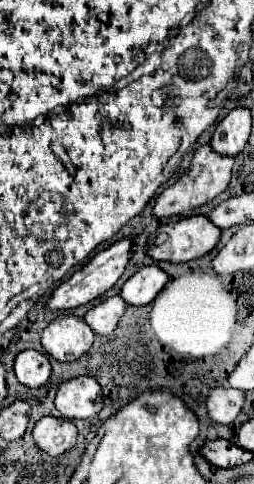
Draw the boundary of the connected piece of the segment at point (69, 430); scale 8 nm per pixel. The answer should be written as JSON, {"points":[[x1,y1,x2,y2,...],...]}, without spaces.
{"points":[[44,416,36,422,32,436,40,450,44,450,50,456,60,456,76,444,78,432,76,426,66,418]]}

